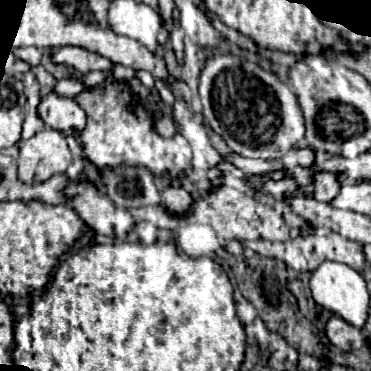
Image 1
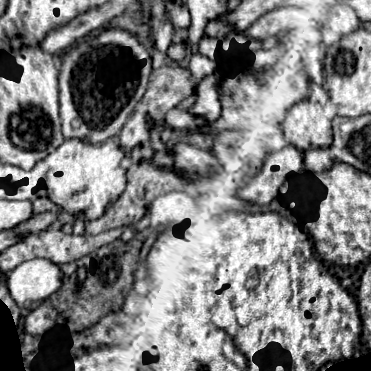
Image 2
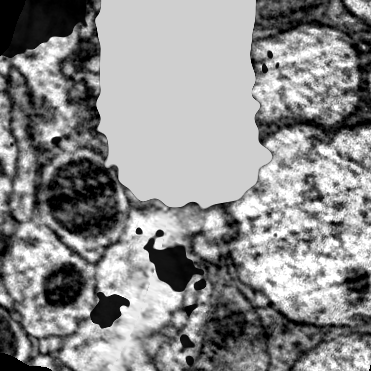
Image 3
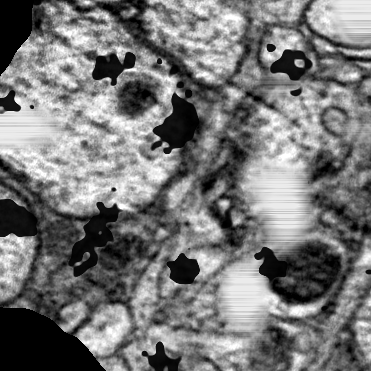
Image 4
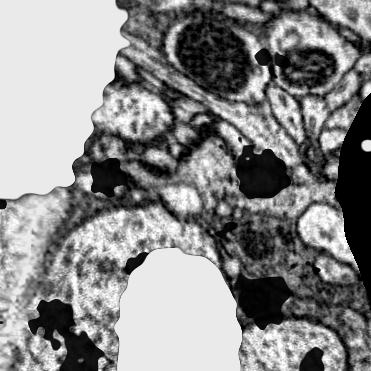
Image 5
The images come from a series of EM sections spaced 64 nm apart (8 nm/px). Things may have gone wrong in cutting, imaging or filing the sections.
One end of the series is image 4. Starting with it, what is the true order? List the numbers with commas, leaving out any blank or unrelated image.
4, 5, 1, 2, 3

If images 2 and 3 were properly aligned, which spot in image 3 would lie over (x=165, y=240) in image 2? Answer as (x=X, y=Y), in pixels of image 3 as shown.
(x=239, y=254)

